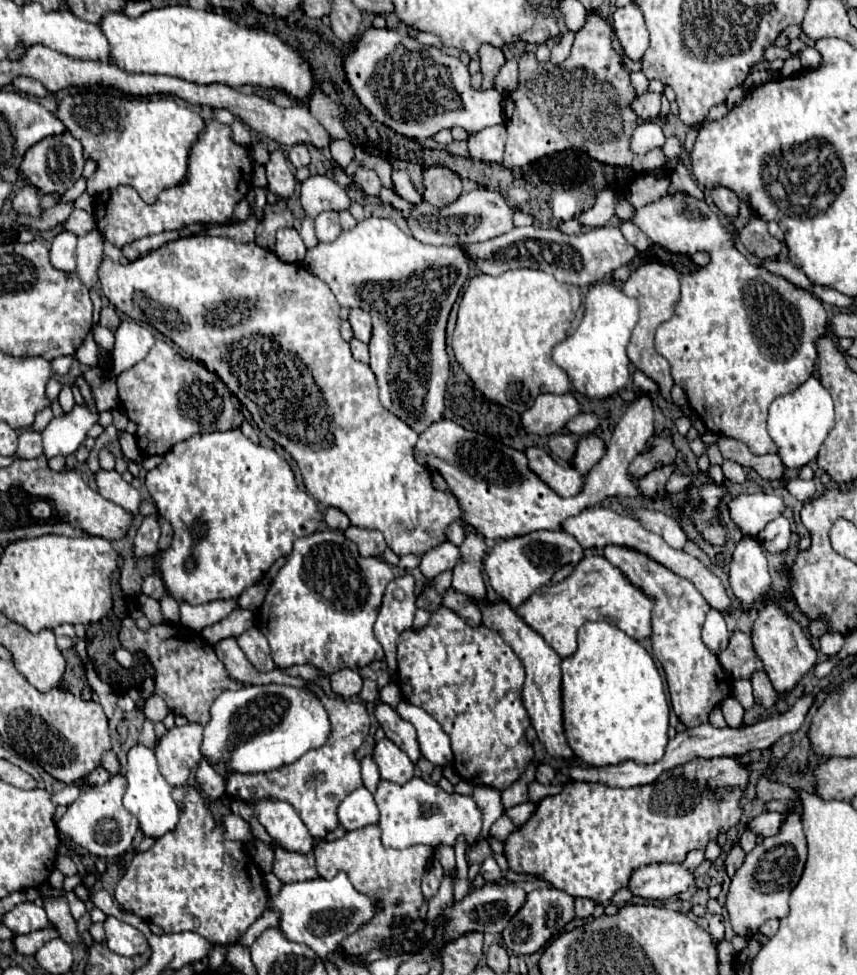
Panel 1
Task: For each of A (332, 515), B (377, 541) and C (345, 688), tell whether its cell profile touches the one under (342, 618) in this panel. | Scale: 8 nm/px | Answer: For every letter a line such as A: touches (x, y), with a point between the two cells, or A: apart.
A: touches (333, 529)
B: touches (357, 547)
C: touches (341, 668)

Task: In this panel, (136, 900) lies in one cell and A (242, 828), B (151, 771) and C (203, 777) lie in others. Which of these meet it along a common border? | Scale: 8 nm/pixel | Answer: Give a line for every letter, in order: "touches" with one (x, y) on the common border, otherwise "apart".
A: touches (225, 835)
B: touches (173, 829)
C: touches (201, 793)

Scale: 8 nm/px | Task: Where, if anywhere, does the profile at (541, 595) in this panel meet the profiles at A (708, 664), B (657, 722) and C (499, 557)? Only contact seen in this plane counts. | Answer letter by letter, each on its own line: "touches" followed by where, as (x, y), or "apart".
A: touches (634, 585)
B: touches (599, 620)
C: touches (532, 594)

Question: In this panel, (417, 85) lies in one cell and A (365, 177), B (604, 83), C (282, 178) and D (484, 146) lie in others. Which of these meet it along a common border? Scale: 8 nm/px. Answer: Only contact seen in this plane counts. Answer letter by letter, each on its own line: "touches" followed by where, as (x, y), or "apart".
A: apart
B: touches (503, 110)
C: apart
D: touches (486, 127)

